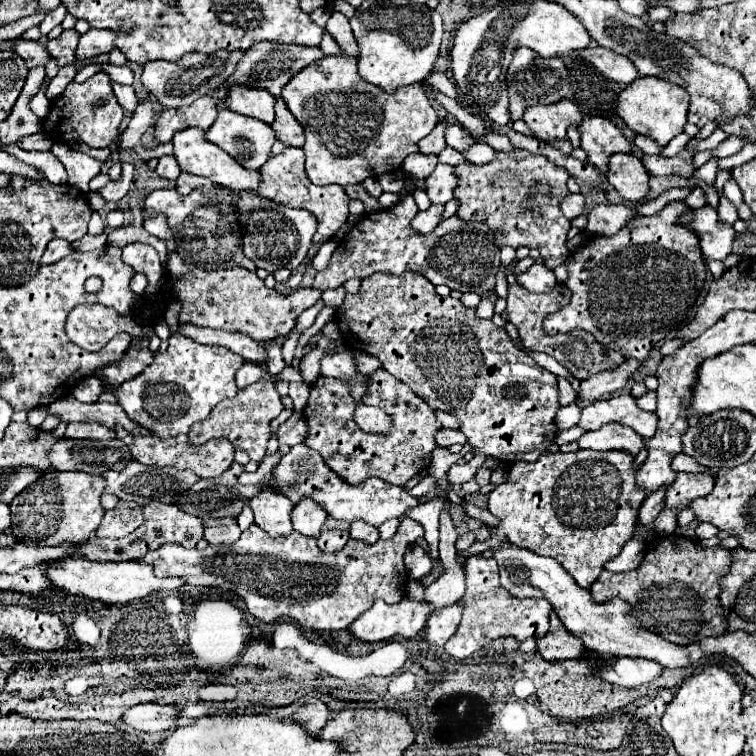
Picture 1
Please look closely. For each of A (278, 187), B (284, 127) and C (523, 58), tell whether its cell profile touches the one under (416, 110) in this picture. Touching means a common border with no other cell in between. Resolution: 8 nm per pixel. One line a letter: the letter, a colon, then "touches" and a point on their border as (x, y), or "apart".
A: touches (310, 179)
B: touches (295, 118)
C: apart

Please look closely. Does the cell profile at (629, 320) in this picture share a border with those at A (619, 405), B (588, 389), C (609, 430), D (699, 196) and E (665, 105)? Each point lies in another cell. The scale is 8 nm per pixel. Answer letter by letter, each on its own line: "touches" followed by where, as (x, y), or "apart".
A: apart
B: touches (634, 358)
C: apart
D: touches (687, 204)
E: apart

